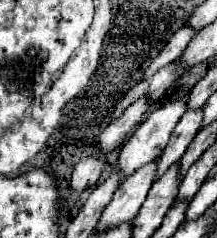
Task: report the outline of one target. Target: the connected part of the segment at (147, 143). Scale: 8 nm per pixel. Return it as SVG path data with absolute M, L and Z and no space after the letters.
M187 96L171 100L153 110L145 122L141 122L129 140L123 144L117 168L123 172L121 180L131 176L139 166L155 160L167 146L173 128L181 120L187 108Z

